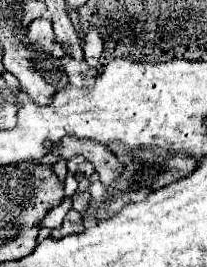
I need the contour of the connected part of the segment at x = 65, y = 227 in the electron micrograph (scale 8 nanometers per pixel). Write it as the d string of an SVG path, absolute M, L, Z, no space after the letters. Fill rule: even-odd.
M70 210L70 212L66 214L66 218L64 218L62 226L60 226L60 228L56 228L56 230L52 230L52 232L50 232L50 236L52 236L52 238L64 238L66 234L82 232L82 230L84 230L84 226L82 226L82 214L80 214L80 212L76 212L76 210Z

